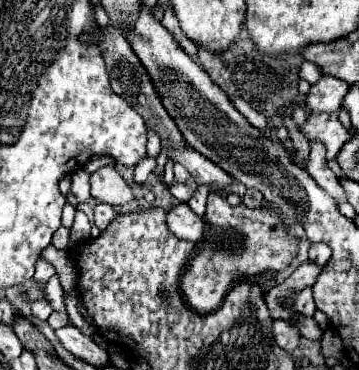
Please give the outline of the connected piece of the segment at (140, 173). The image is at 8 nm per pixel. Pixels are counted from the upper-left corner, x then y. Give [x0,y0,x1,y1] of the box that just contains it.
[133,157,153,185]

